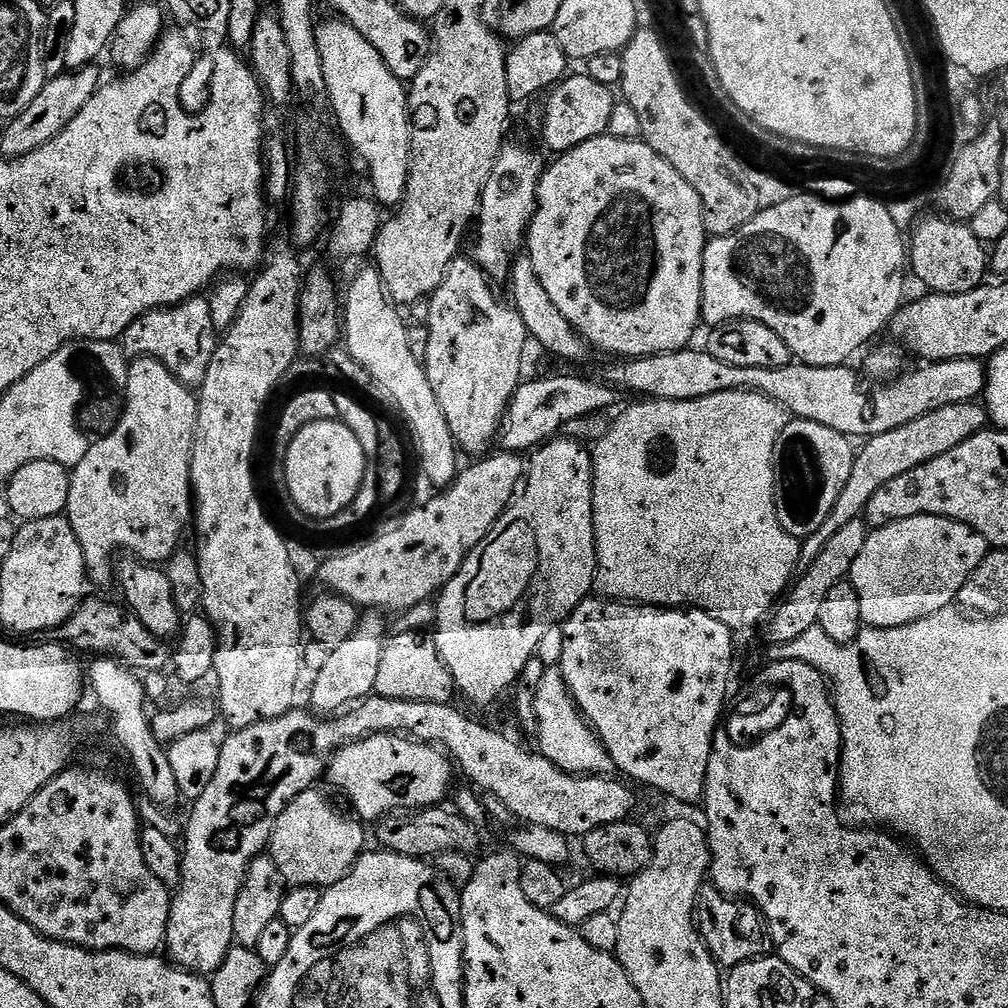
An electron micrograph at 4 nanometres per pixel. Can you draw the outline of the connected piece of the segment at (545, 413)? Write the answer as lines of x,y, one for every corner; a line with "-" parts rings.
546,376
542,380
525,379
508,404
504,423
500,425
499,443
510,452
531,453
548,441
557,439
563,433
566,422
607,413
607,408
614,407
620,399
622,396
617,389
598,378
586,380
582,376

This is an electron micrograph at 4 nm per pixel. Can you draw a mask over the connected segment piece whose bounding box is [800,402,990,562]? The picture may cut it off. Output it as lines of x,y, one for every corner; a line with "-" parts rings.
962,402
954,406
942,406
914,422
906,422
906,426
898,426
886,434
869,436
863,441
864,449
856,452
856,461
850,470
850,479
842,486
842,494
838,494
838,502
834,502
834,510
830,510
830,518
822,522
819,530
814,530
803,540
800,546
801,561
817,560
826,550
826,542
847,526
850,522
863,517
870,498
874,498
874,490
882,490
886,482
898,478
898,474
906,474
906,470
914,470
914,466
922,466
938,454
946,454
946,450
954,450
954,446
962,446
974,434
985,431
989,427
988,409
980,402

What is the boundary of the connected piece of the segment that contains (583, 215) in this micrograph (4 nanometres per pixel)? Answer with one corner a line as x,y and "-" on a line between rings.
603,135
598,138
590,138
590,142
582,142
582,146
574,146
574,150
569,152
561,152
555,157
553,164
549,163
544,169
543,176
540,177
540,185
538,186
538,194
536,195
536,213
532,215
532,222
528,226
526,233
526,256
531,260
538,282
542,282
542,290
546,290
546,294
550,294
550,302
554,302
554,306
562,314
562,318
566,318
566,322
570,322
575,328
579,336
583,336
585,341
593,349
596,348
600,352
609,352
612,358
635,358
637,356
657,356
658,354
666,354
674,350
682,350
689,347
693,343
692,335
696,332
696,327
701,327
702,317
702,264
704,258
704,247
709,242
708,231
704,228
704,207
698,198
698,190
694,190
694,186
690,186
690,182
686,182
686,178
682,178
682,174
678,174
678,170
674,170
674,166
670,166
670,162
666,162
666,158
662,158
658,154
654,154
654,150
650,150
650,146
644,143
643,139
627,140
626,138
618,138
617,136

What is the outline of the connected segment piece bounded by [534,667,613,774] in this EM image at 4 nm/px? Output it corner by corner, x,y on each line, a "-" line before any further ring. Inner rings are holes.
559,667
545,671
534,710
538,714
538,730
534,736
540,739
538,751
541,756
554,762
554,766
564,772
573,774
608,774
613,771
612,759
606,746
596,737
592,725
581,716
578,706
572,701

